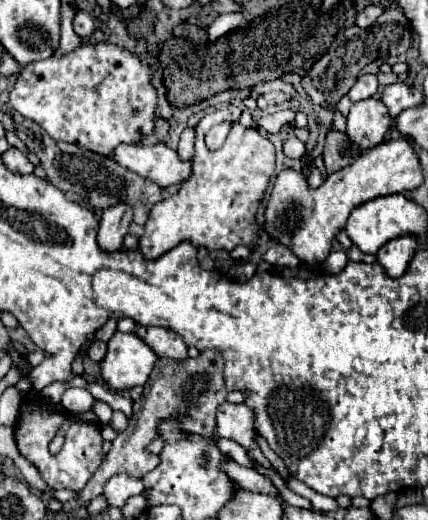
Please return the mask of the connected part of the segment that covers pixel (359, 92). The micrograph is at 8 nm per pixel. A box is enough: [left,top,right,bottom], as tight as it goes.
[348,74,378,102]

